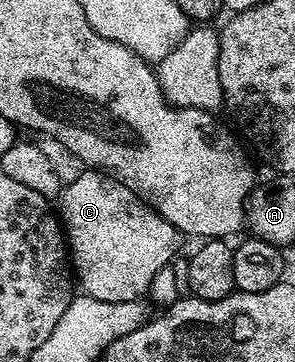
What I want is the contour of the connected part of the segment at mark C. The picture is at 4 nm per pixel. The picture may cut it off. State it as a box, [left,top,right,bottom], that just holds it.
[59,170,183,302]

